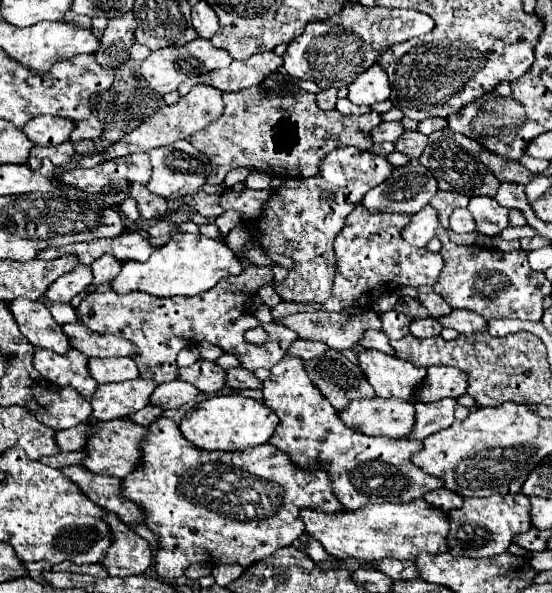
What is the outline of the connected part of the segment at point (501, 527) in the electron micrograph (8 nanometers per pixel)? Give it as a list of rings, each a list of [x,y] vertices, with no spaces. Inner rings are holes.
[[[523,493],[517,495],[491,495],[491,497],[469,497],[461,509],[447,513],[449,517],[449,553],[463,557],[495,557],[505,553],[511,539],[531,529],[529,499]]]

